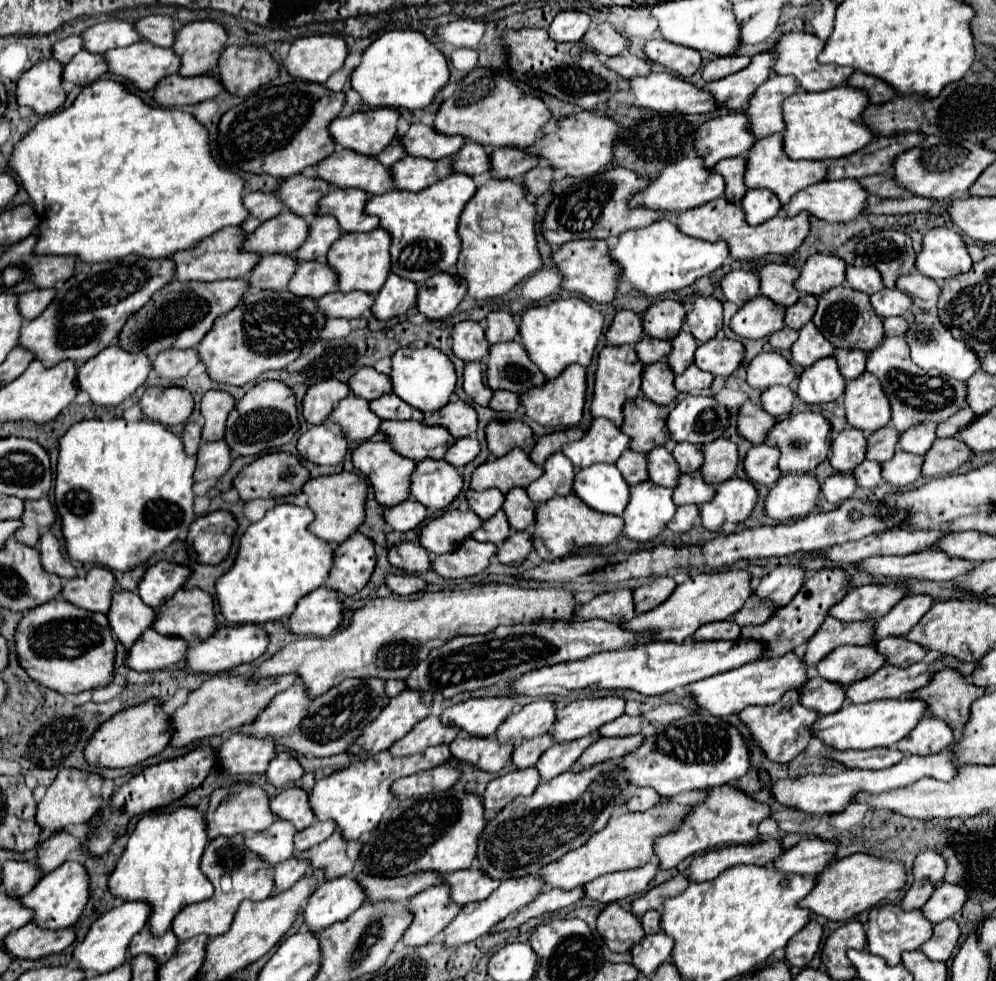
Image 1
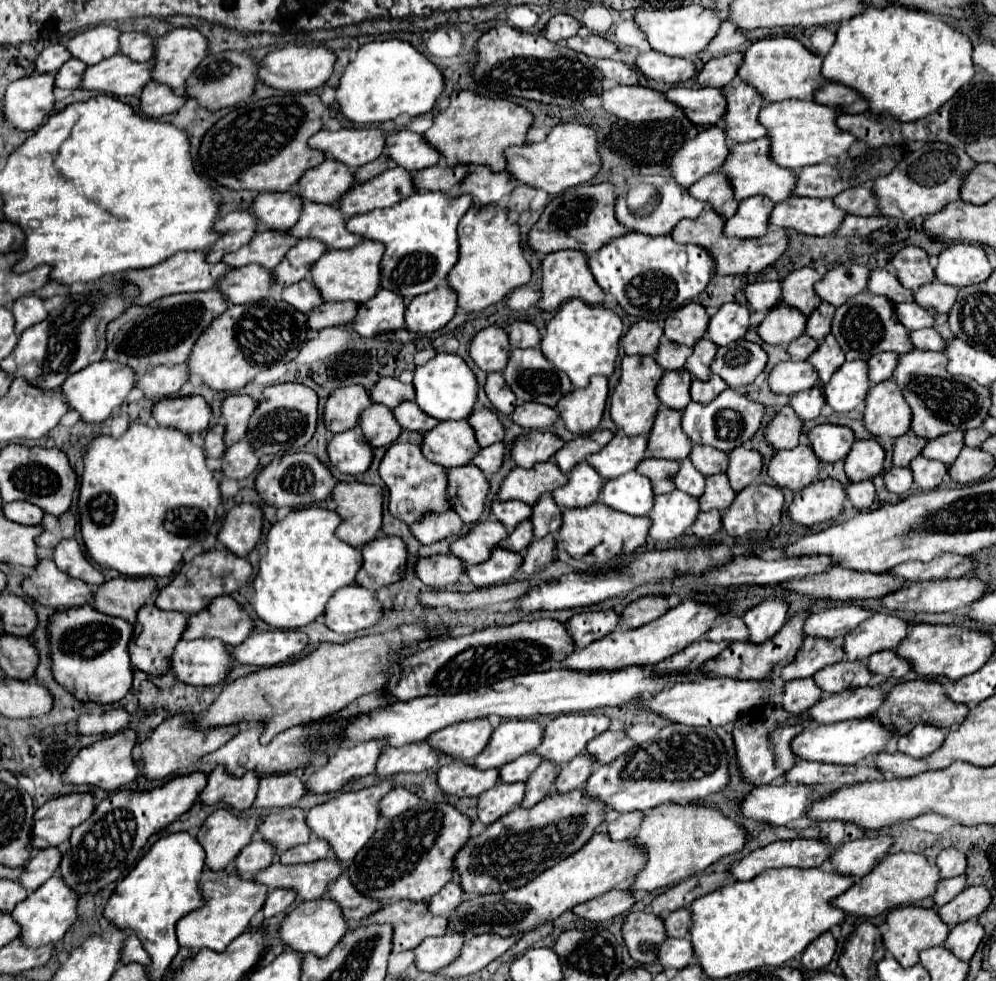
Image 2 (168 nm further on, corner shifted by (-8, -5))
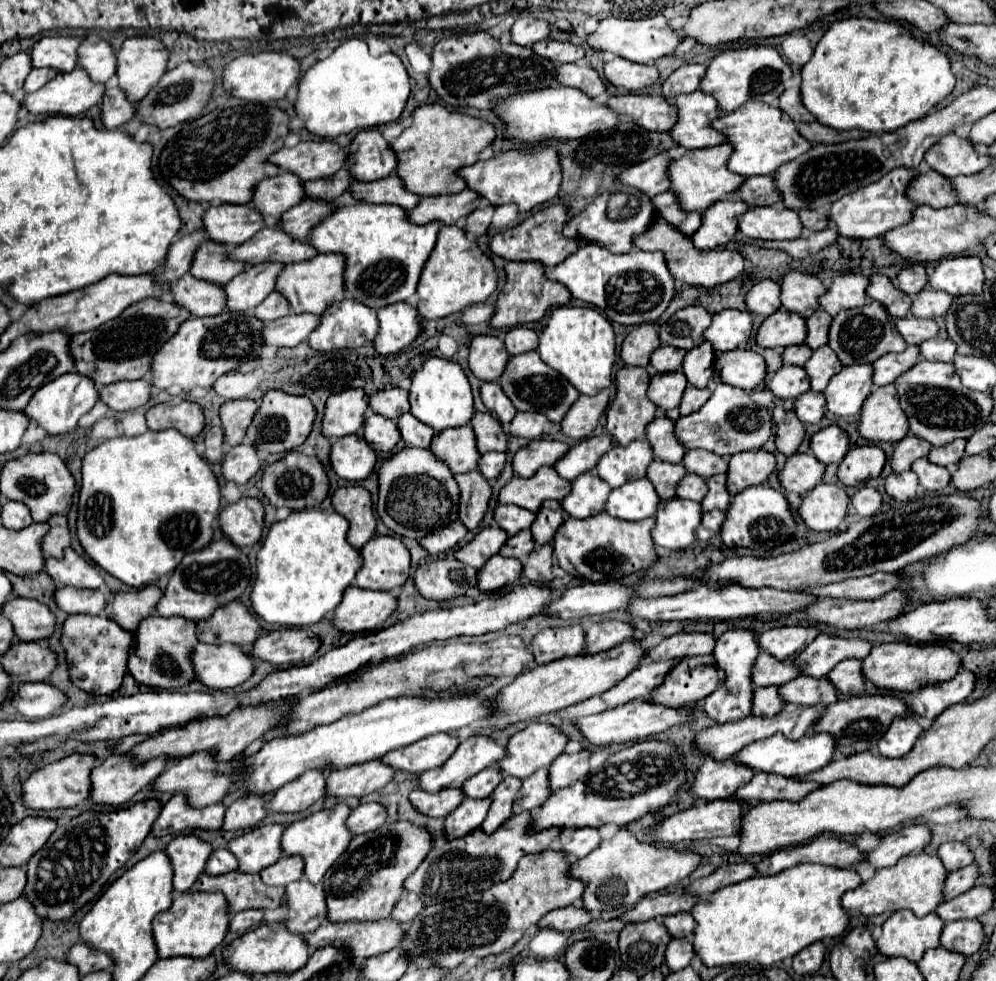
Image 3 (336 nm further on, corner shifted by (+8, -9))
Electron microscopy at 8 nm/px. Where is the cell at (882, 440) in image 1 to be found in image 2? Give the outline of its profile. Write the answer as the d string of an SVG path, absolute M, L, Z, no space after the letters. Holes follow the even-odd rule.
M912 431L900 435L894 441L894 453L892 453L892 467L908 467L908 463L920 455L926 439L920 439L918 435L912 435Z

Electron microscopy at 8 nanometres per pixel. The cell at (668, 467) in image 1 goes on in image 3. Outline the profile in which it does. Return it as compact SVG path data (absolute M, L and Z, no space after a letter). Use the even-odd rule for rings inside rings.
M688 473L688 475L684 477L684 483L680 483L678 497L682 497L682 499L692 499L692 501L702 501L706 493L708 493L706 479L700 477L700 475Z

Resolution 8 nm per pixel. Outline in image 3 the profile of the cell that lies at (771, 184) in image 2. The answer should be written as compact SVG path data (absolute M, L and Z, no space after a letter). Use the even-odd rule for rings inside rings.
M720 143L720 145L714 145L714 147L686 151L680 159L674 159L668 165L670 189L676 195L682 211L702 213L704 209L708 209L708 205L718 201L720 197L732 193L732 187L736 187L736 183L740 183L740 179L744 179L744 177L742 175L732 175L726 169L726 163L728 163L730 155L732 155L732 145Z

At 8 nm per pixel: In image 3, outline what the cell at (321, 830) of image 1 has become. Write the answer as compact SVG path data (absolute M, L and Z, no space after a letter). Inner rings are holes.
M280 859L274 865L260 871L260 877L266 885L286 887L292 881L298 881L300 875L300 859Z

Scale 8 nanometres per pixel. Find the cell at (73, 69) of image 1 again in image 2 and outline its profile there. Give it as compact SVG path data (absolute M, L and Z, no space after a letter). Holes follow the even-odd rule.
M70 59L56 73L56 87L62 87L62 89L78 89L82 85L82 75L84 75L86 67L88 65L82 63L80 59Z

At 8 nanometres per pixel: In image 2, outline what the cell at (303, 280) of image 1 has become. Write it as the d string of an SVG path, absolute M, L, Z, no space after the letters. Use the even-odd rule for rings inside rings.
M304 279L300 283L294 283L294 285L286 287L282 291L282 299L288 305L292 305L298 311L304 311L304 313L310 313L314 307L318 307L324 301L320 297L320 291L316 291L316 285L310 279Z

